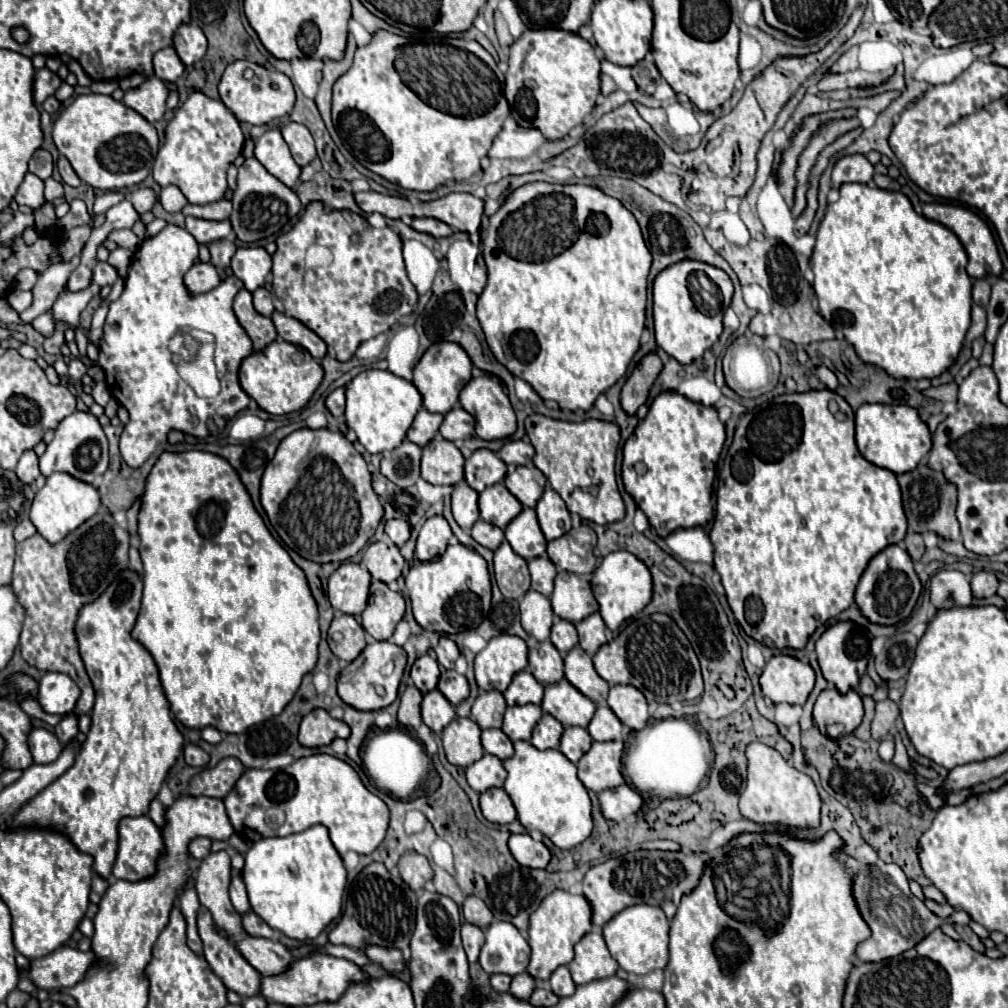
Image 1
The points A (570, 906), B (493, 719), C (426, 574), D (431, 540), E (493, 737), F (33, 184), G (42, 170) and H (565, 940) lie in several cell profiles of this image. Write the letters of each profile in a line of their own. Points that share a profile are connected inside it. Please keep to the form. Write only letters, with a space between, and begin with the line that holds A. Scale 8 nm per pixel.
A H
B
C
D
E
F
G

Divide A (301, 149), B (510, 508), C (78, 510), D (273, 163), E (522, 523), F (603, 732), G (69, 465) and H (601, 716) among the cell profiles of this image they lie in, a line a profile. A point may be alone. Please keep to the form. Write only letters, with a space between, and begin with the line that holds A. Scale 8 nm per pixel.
A
B
C
D
E
F H
G

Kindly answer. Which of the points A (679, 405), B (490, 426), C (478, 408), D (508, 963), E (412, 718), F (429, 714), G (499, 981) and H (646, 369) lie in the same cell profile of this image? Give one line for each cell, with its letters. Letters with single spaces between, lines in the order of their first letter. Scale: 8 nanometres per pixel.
A
B C
D
E
F
G
H

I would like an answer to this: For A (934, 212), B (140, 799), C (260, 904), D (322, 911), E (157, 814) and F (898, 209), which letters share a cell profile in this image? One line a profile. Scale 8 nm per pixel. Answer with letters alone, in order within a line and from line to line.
A
B
C D
E
F

